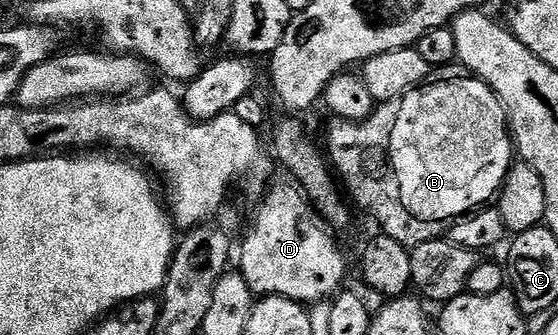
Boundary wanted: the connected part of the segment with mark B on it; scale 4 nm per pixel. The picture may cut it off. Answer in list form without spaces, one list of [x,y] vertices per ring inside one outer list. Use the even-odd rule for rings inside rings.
[[[466,78],[467,80],[447,80],[444,84],[428,83],[407,93],[402,100],[398,101],[399,113],[397,114],[397,126],[393,126],[393,138],[391,139],[391,168],[395,171],[395,177],[401,190],[401,202],[405,210],[413,219],[424,226],[436,226],[443,224],[446,220],[458,221],[476,210],[482,209],[486,200],[494,201],[497,193],[503,186],[503,180],[513,167],[513,137],[509,131],[507,117],[503,106],[494,92],[483,83],[482,80]]]

